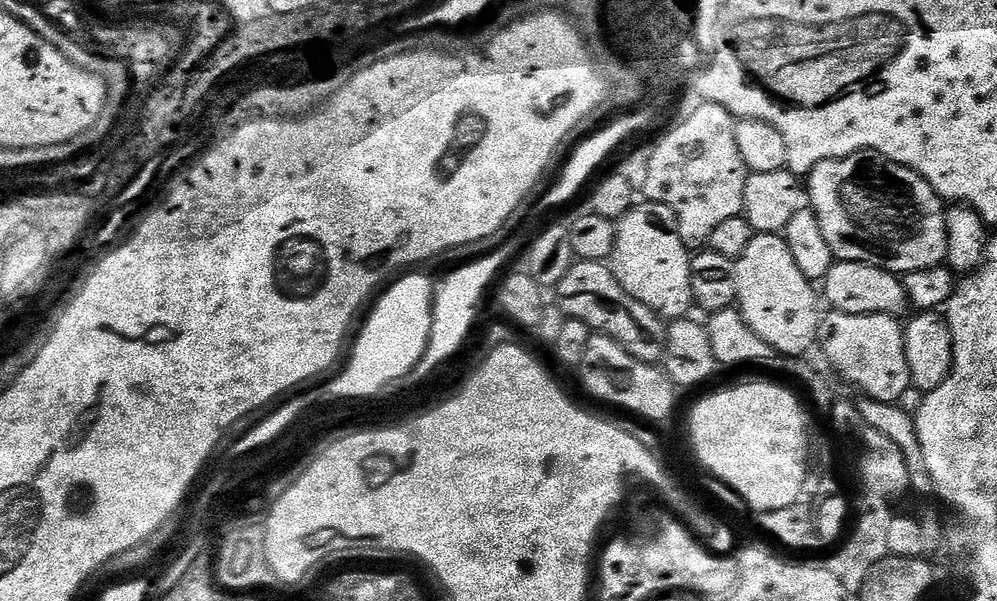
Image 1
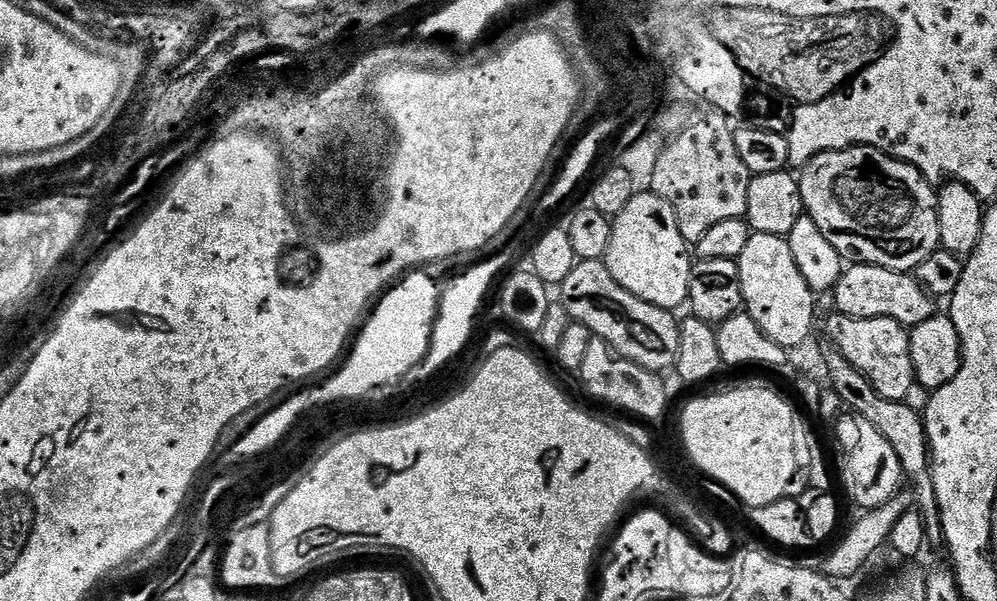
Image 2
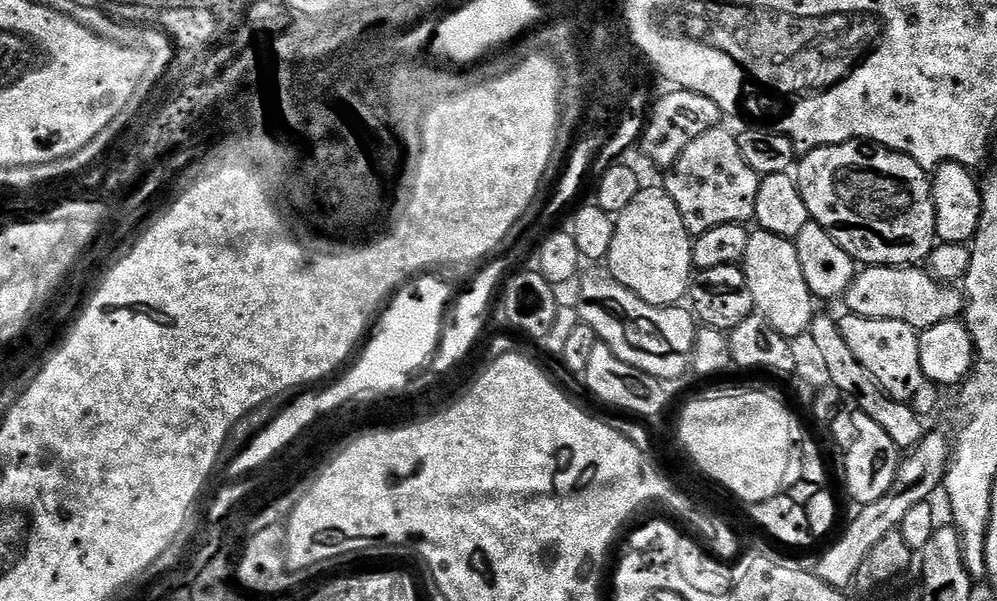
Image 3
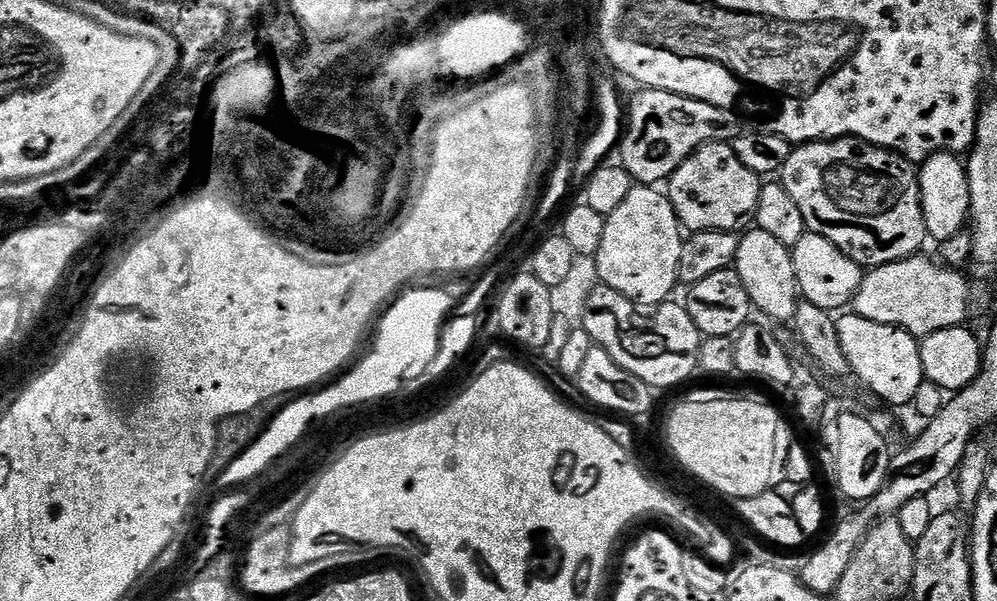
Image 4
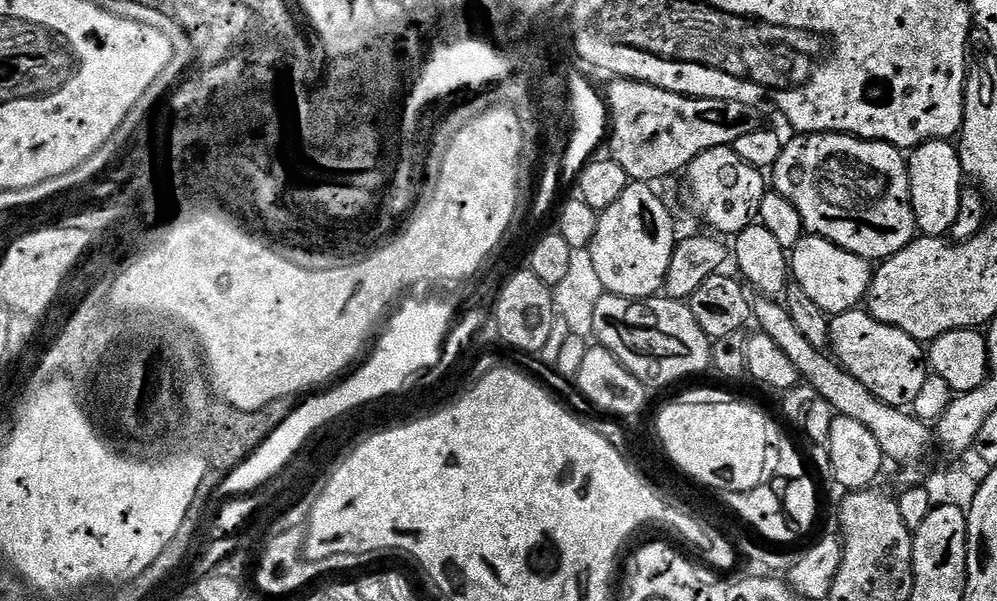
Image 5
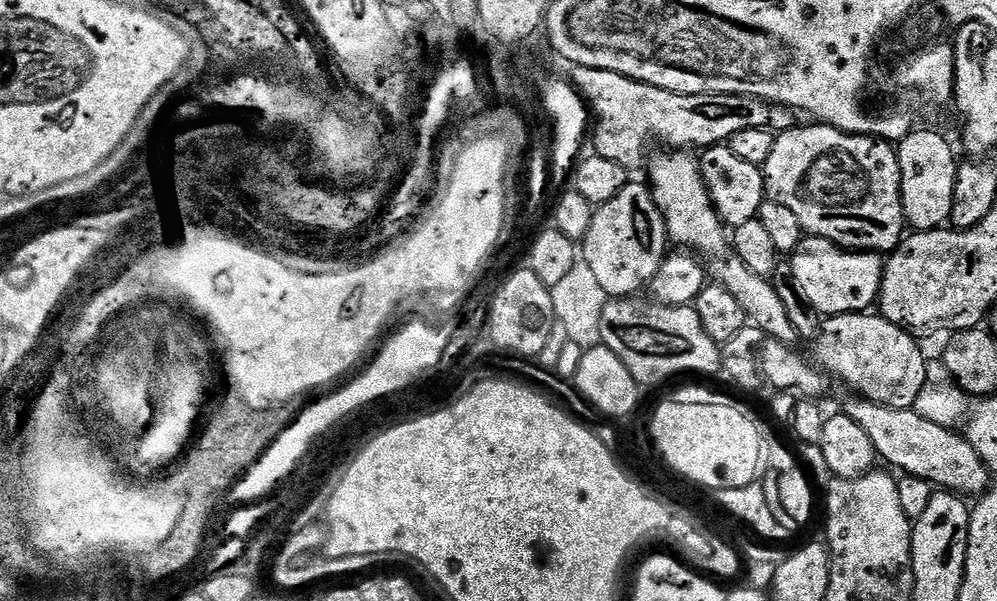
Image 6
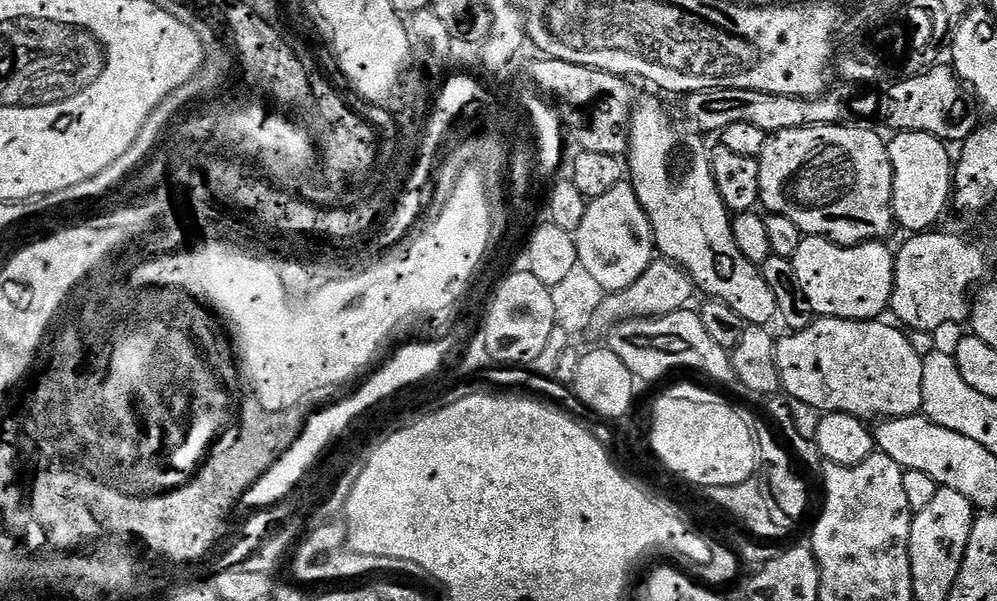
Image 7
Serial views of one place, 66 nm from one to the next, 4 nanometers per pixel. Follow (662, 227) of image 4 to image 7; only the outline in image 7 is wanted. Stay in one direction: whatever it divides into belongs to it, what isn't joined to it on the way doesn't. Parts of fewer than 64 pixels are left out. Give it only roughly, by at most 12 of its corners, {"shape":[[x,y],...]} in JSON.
{"shape":[[628,182],[588,201],[578,263],[605,293],[657,255]]}

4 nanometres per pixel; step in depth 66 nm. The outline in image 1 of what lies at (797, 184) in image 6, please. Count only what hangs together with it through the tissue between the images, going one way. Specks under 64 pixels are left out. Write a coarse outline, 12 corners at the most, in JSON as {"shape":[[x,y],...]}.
{"shape":[[865,150],[818,162],[808,204],[836,260],[948,259],[945,201]]}

